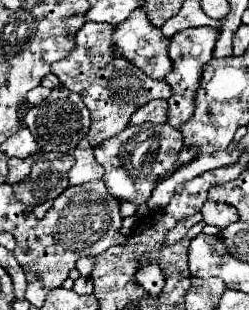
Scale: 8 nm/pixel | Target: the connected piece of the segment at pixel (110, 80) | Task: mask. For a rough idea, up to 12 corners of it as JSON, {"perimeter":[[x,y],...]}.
{"perimeter":[[85,22],[51,70],[91,112],[89,142],[123,132],[171,86],[115,54],[113,26]]}

